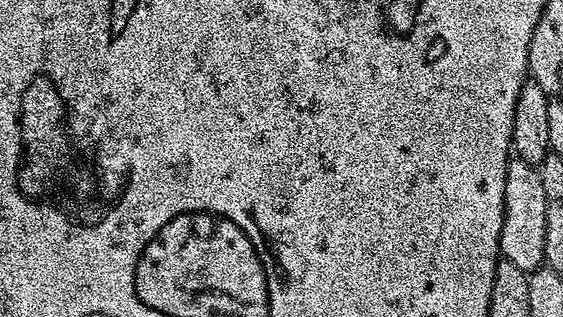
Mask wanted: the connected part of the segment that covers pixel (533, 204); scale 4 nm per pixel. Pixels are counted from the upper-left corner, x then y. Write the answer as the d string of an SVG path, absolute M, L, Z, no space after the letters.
M512 158L508 162L505 177L505 209L501 225L499 254L502 258L513 261L513 265L517 265L517 269L530 273L544 266L547 204L538 167Z

